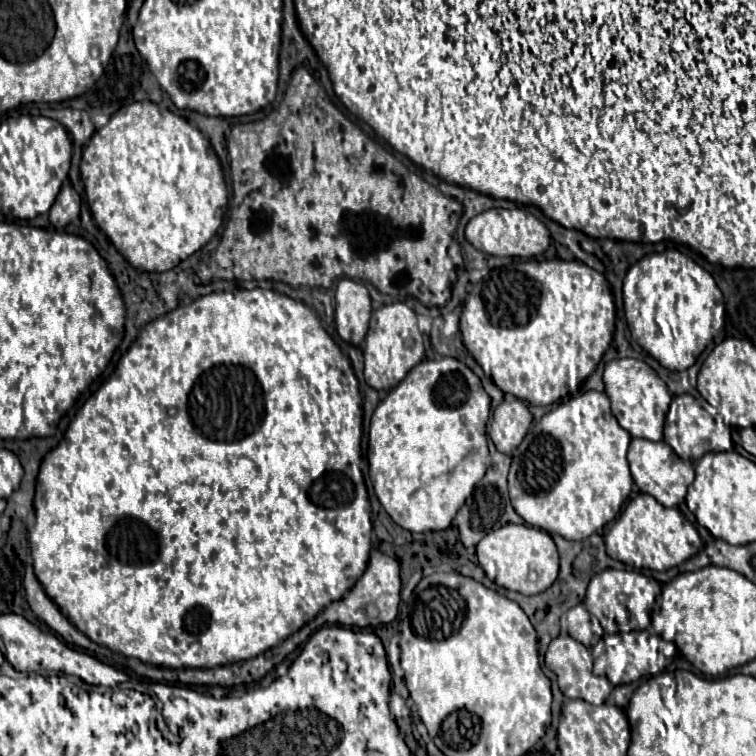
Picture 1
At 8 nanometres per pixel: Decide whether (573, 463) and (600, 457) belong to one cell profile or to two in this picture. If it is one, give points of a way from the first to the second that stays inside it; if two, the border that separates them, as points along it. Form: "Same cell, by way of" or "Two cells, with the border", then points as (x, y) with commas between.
Same cell, by way of (587, 464)

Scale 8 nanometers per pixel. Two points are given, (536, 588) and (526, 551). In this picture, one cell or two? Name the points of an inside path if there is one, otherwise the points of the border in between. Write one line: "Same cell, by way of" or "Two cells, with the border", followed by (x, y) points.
Same cell, by way of (524, 586)

